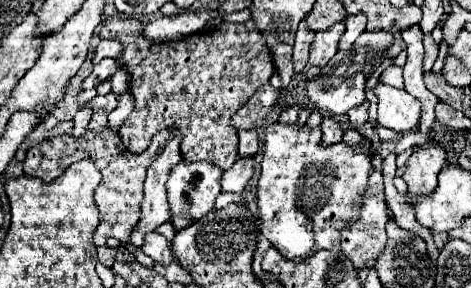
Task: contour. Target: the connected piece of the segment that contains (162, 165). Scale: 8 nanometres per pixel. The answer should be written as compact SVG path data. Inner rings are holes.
M171 128L173 136L167 140L163 152L153 160L153 164L147 170L145 178L145 198L141 204L141 220L135 226L135 232L131 234L131 244L141 246L143 238L147 232L155 230L159 224L167 222L171 212L169 212L169 202L167 202L167 190L165 182L171 170L181 162L181 130Z

